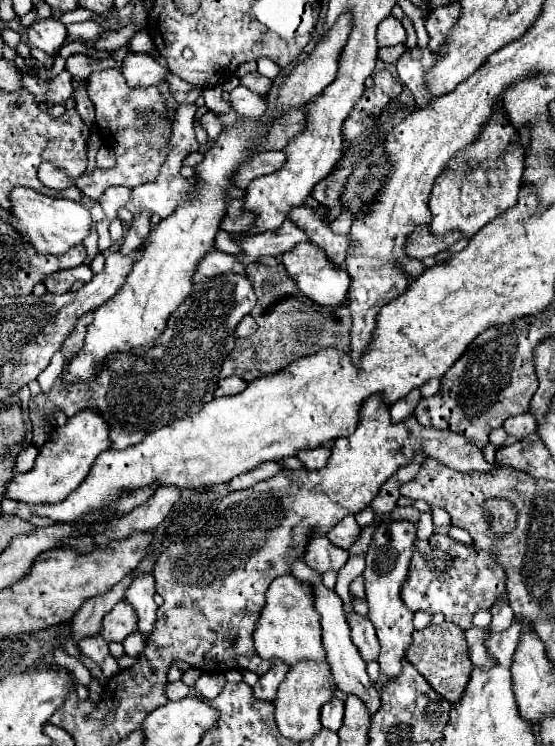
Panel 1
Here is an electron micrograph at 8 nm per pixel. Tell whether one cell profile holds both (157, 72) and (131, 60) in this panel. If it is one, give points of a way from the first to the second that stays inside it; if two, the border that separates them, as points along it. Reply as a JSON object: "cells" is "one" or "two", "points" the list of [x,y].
{"cells":"one","points":[[144,64]]}

